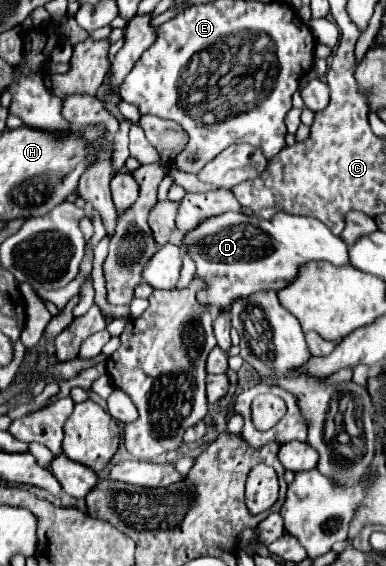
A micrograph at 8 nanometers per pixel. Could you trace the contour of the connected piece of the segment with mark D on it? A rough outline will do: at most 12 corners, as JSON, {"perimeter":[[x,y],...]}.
{"perimeter":[[225,212],[185,232],[203,308],[347,264],[319,220]]}

